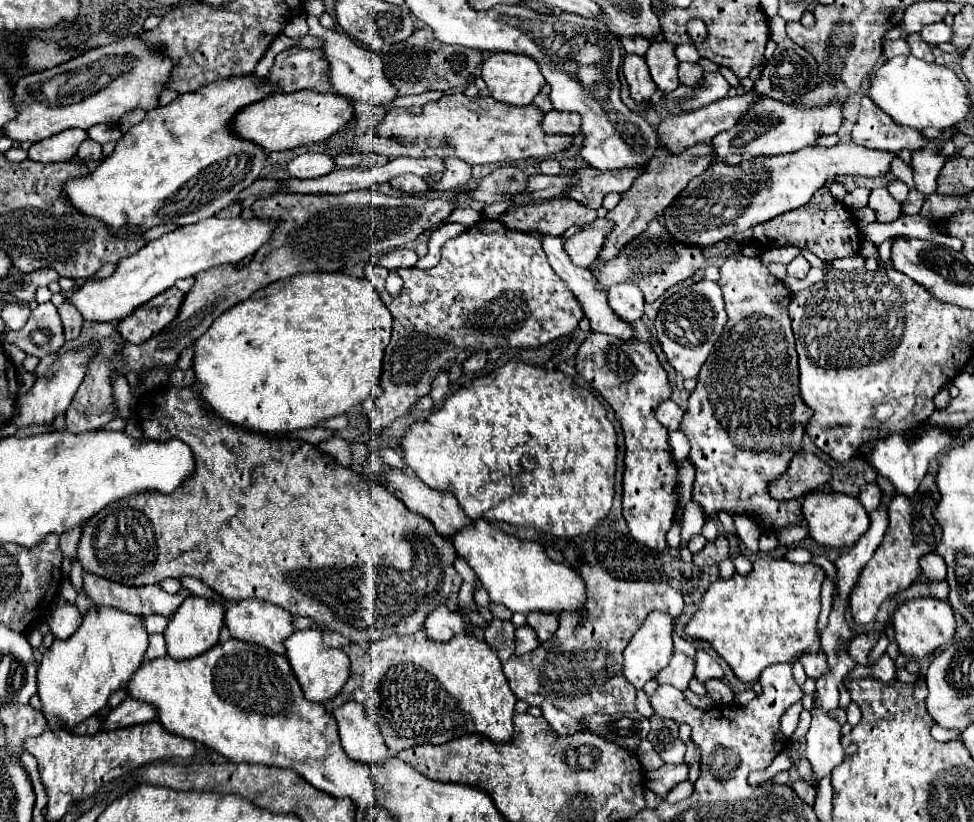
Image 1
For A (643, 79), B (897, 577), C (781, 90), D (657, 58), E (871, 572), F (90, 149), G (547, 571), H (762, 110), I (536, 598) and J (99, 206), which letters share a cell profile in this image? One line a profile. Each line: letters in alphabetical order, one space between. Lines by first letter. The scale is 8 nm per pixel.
A
B E
C
D
F
G I
H
J

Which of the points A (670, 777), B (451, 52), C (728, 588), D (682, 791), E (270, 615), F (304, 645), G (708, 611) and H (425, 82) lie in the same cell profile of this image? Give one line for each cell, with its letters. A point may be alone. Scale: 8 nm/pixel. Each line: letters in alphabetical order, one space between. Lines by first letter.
A
B H
C G
D
E
F

